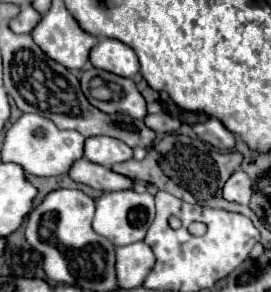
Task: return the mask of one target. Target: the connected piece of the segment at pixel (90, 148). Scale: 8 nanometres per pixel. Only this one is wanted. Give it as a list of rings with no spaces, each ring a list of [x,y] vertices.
[[[95,136],[85,140],[85,158],[101,164],[101,166],[113,166],[117,162],[125,162],[133,158],[133,150],[125,144],[119,142],[117,138],[111,136]]]

